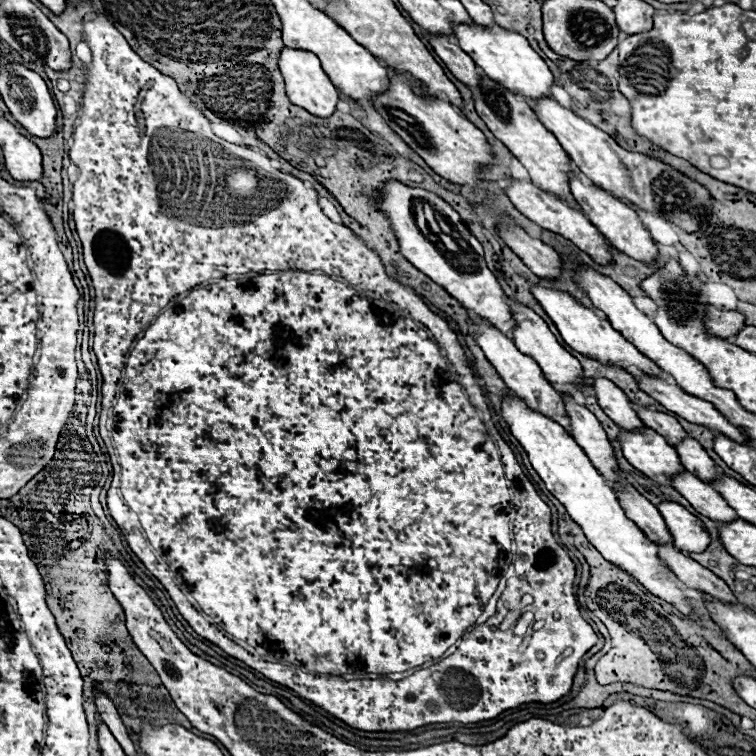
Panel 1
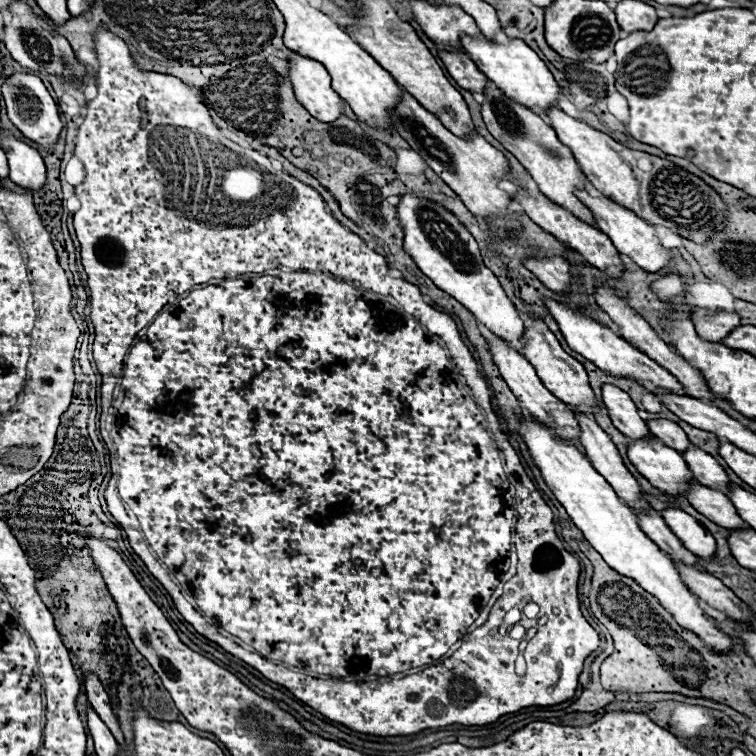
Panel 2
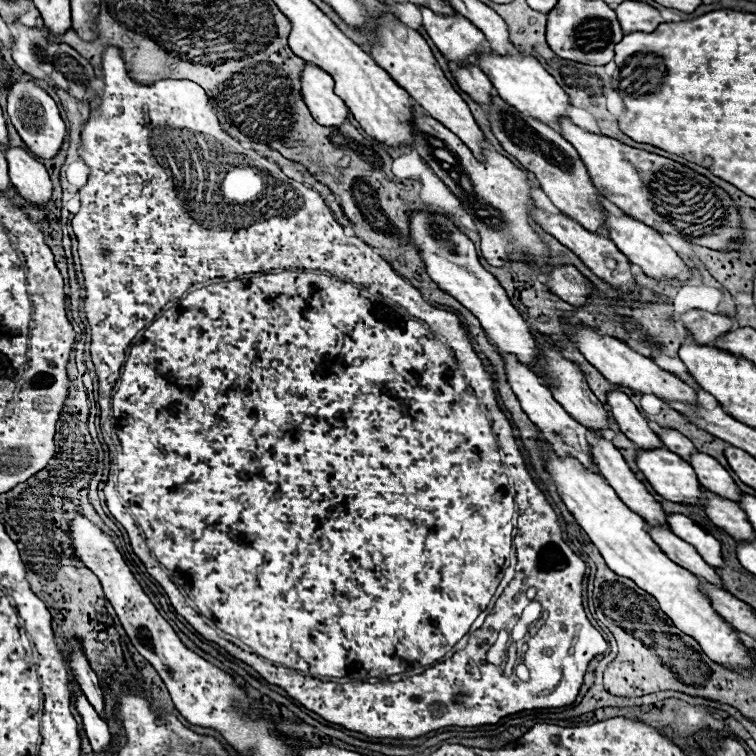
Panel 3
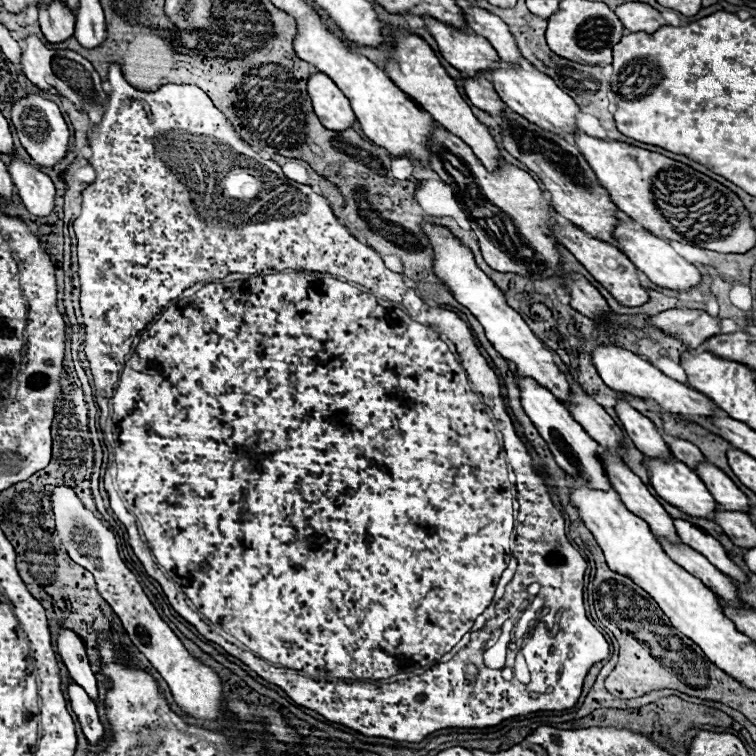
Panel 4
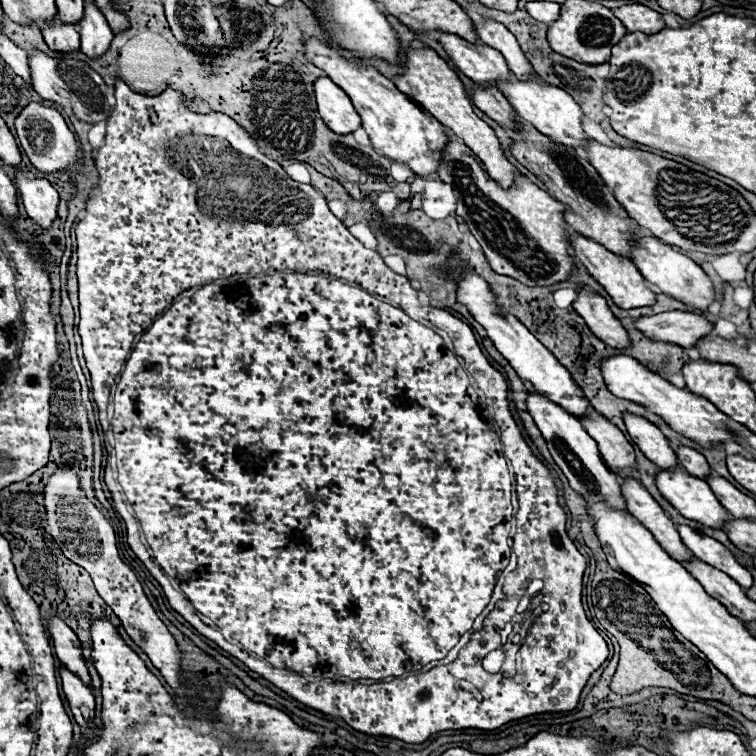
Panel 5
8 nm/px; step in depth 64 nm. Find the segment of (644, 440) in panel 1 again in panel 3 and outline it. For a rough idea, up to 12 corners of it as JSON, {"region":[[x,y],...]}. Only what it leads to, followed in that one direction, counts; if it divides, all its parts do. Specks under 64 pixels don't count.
{"region":[[668,448],[636,450],[662,498],[700,504],[694,468]]}

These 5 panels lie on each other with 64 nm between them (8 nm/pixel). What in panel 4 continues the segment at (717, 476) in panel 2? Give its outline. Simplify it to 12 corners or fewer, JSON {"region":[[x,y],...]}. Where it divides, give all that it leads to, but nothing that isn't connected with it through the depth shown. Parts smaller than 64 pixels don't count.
{"region":[[696,466],[718,504],[748,512],[750,500],[718,466]]}

